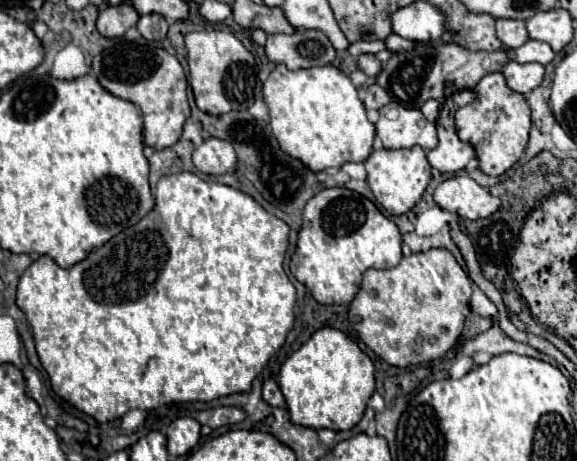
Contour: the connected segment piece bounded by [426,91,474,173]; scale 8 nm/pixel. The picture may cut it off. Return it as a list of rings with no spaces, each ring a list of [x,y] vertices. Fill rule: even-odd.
[[[456,91],[446,97],[442,111],[436,119],[438,147],[428,151],[426,157],[434,169],[440,173],[462,171],[470,159],[474,159],[474,149],[468,143],[462,143],[454,131],[454,111],[474,99],[474,91]]]

